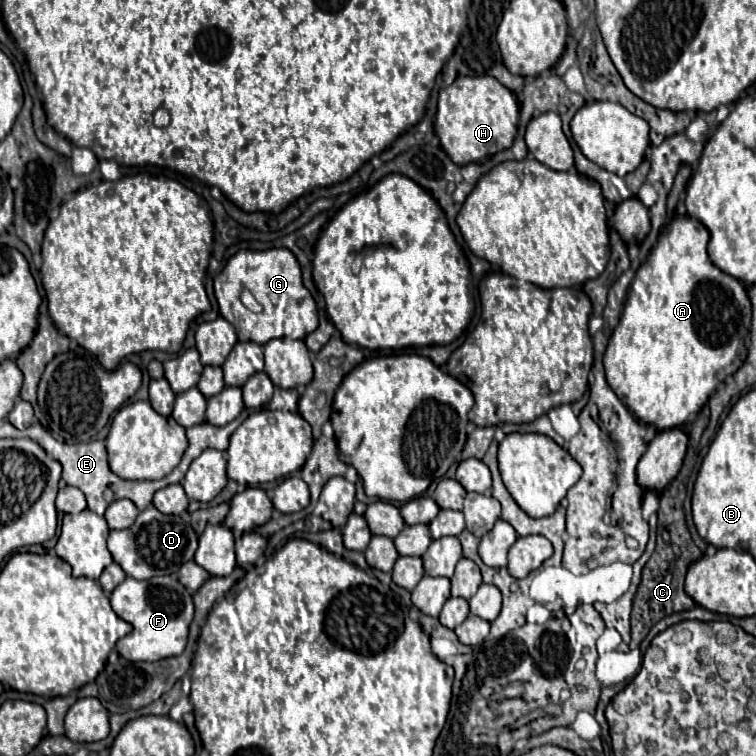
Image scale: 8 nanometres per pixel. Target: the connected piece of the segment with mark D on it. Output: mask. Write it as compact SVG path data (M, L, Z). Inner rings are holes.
M151 505L139 513L129 529L111 531L107 547L113 555L113 561L119 563L129 577L151 579L159 575L175 575L183 563L191 561L197 547L197 533L181 517L163 515Z

